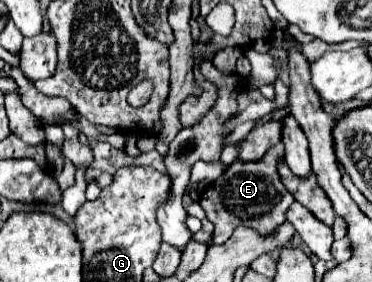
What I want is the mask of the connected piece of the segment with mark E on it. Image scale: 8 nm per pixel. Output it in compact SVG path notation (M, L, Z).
M280 142L280 144L272 146L264 154L264 158L258 162L236 160L234 164L230 164L224 170L224 174L218 180L214 180L202 192L200 206L204 208L206 218L216 226L216 230L212 234L214 244L224 244L230 238L230 234L234 232L234 228L240 224L254 228L258 234L266 236L286 220L284 214L286 214L290 202L294 202L294 196L284 188L284 184L280 182L278 172L276 172L276 162L282 156L284 156L284 146Z

